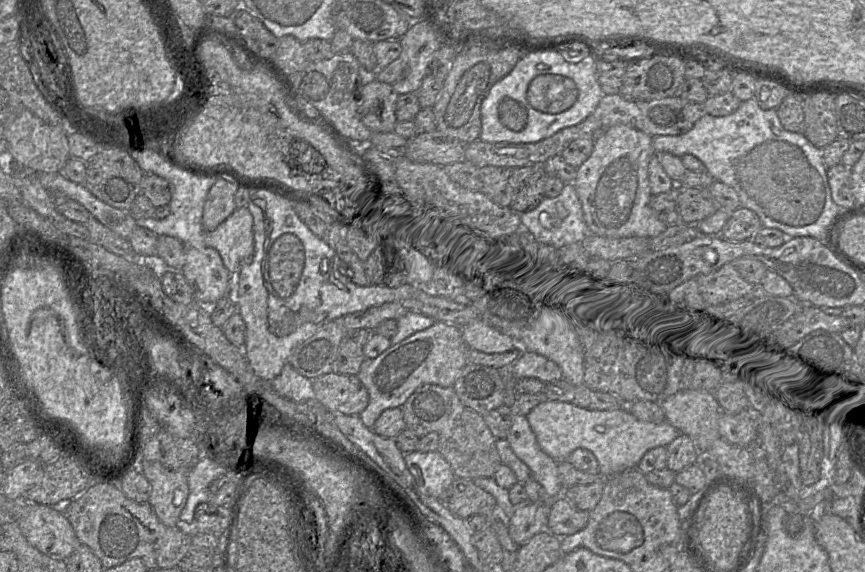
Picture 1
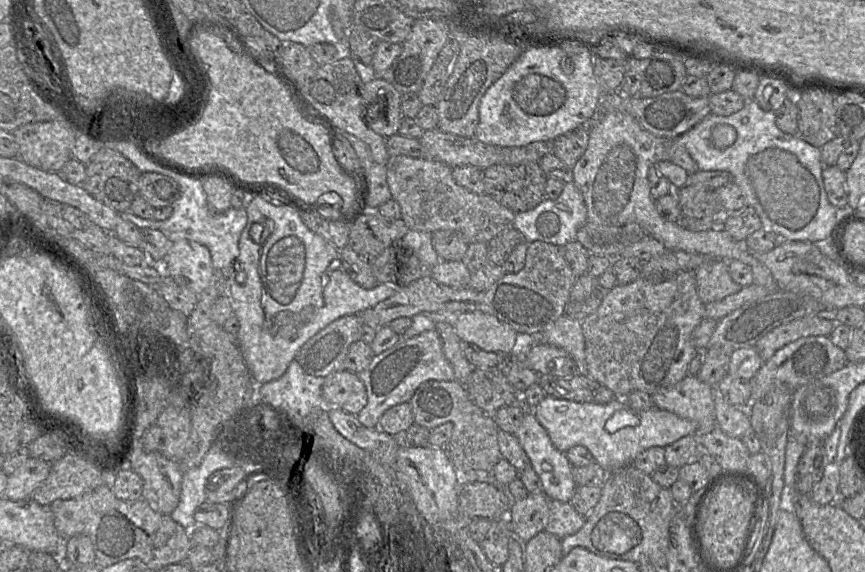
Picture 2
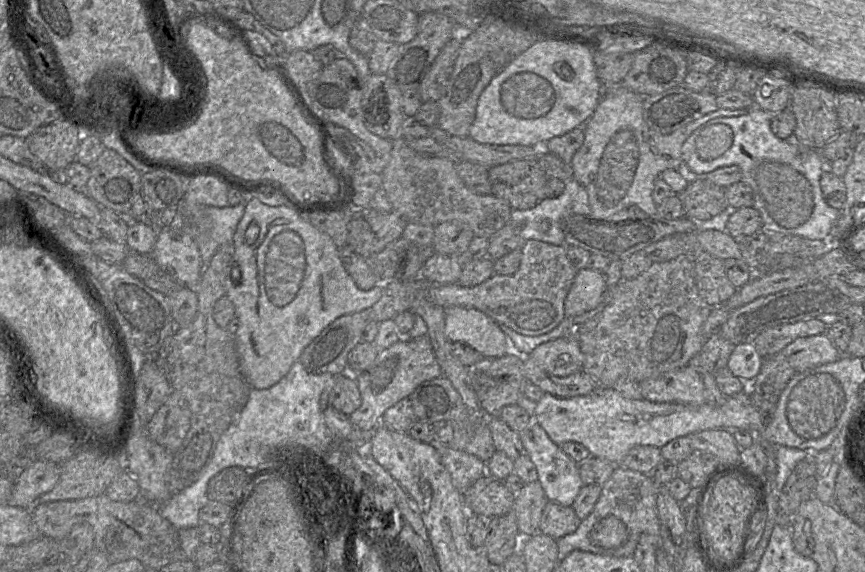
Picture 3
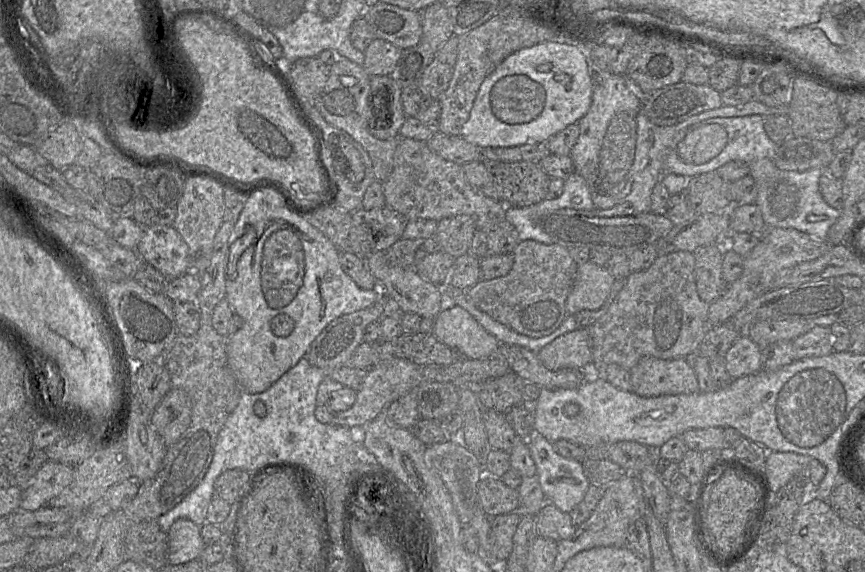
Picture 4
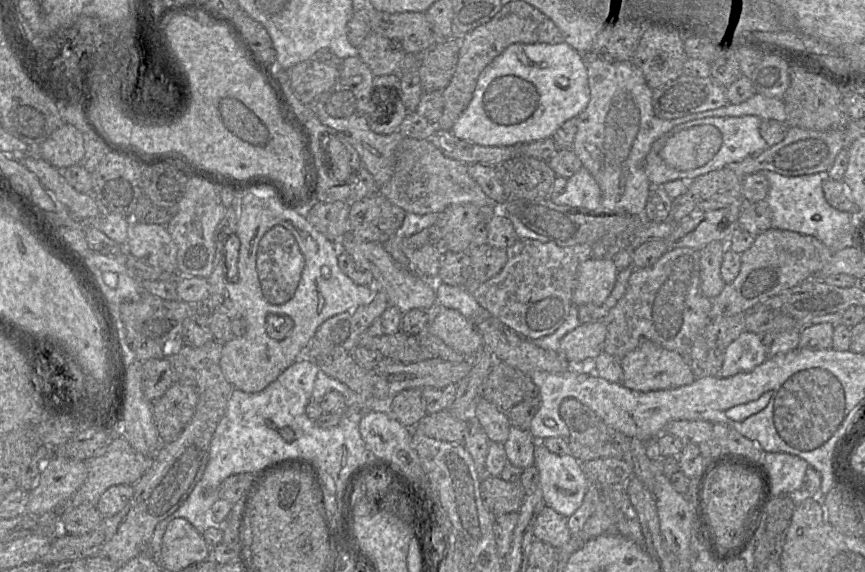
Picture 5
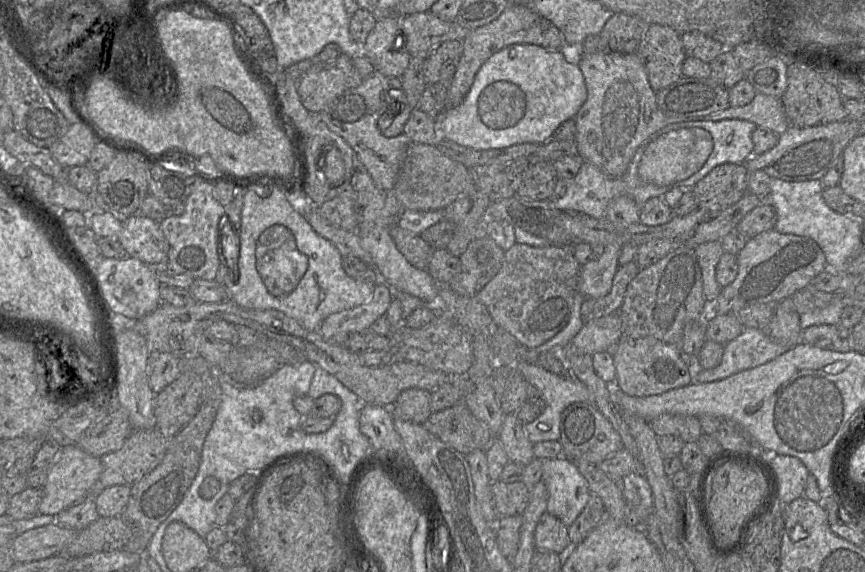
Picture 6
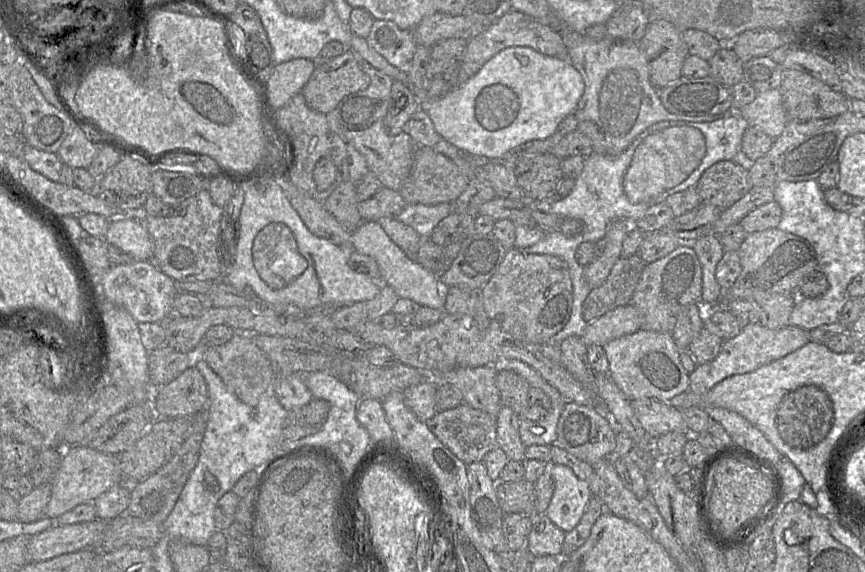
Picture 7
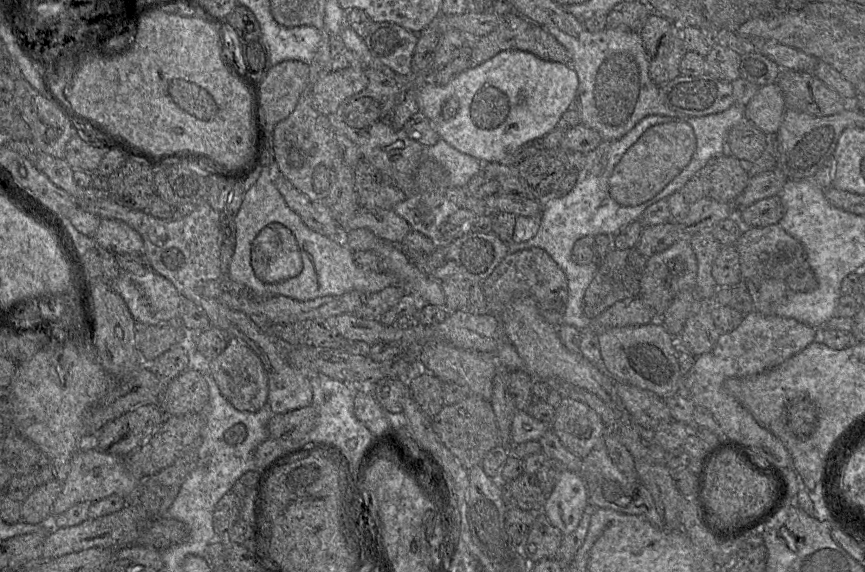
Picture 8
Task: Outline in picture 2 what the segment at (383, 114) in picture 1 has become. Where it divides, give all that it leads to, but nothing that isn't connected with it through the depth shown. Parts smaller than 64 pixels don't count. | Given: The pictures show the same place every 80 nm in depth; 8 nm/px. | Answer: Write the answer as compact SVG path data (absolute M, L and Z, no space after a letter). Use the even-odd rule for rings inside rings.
M377 76L364 84L364 118L375 133L389 138L397 134L403 119L402 94L388 81Z

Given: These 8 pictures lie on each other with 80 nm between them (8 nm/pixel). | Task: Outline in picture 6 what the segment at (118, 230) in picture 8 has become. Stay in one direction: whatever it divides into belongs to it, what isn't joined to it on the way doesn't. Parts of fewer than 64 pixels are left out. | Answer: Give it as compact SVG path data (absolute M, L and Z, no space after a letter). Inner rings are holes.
M142 215L121 218L122 227L117 240L129 254L151 267L164 267L169 244L159 223Z

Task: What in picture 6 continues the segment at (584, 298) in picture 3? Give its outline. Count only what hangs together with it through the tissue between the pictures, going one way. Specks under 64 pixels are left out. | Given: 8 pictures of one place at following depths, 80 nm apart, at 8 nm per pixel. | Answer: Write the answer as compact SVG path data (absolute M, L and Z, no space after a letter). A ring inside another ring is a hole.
M608 244L599 258L581 265L578 276L578 291L585 297L601 298L611 289L615 272L620 266L618 258L621 246Z

